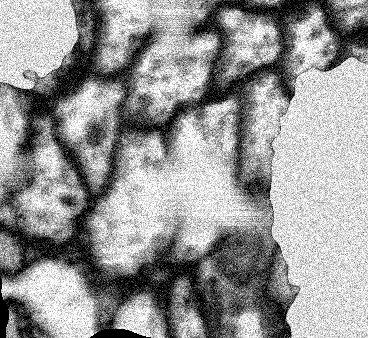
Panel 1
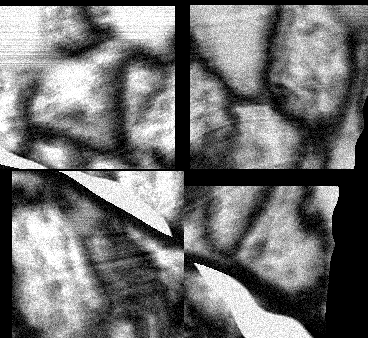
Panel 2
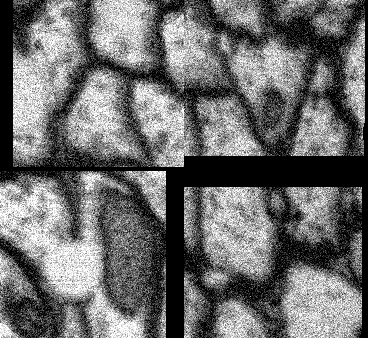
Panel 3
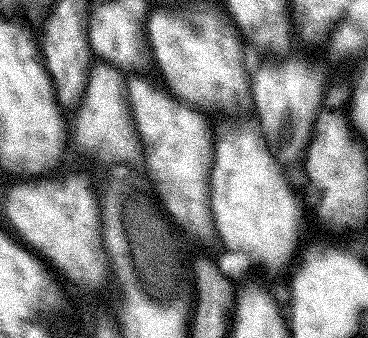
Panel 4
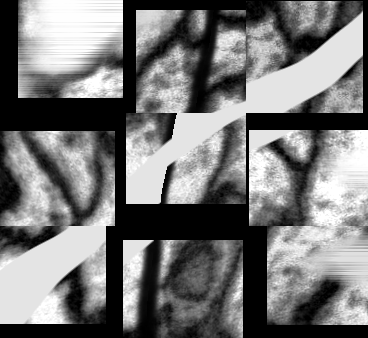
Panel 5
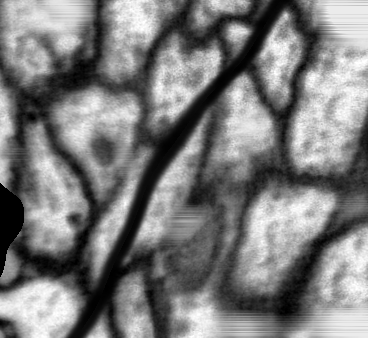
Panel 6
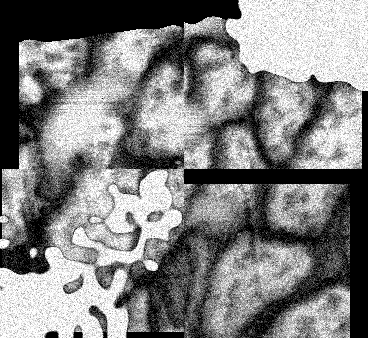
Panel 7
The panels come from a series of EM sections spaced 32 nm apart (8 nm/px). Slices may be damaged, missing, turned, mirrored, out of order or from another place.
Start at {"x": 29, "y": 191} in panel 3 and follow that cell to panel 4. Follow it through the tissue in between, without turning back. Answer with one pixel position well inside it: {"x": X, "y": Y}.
{"x": 57, "y": 216}

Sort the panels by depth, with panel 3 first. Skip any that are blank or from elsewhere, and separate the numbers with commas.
3, 4, 7, 6, 1, 5, 2

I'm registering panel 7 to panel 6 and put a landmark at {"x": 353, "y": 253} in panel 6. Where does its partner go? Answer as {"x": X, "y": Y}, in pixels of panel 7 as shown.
{"x": 323, "y": 317}

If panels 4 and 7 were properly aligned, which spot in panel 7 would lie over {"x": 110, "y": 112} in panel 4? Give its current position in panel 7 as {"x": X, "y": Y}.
{"x": 237, "y": 163}

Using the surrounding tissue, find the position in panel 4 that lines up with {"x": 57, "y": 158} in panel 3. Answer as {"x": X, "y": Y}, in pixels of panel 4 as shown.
{"x": 65, "y": 155}

